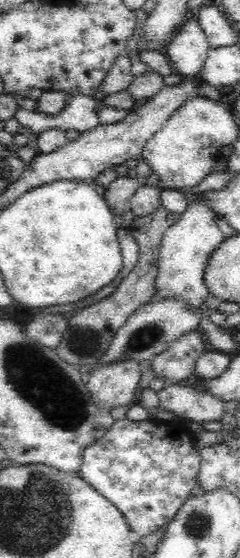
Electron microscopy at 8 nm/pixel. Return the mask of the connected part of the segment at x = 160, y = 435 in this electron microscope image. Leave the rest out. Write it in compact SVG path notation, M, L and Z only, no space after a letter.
M125 417L113 419L112 426L92 445L82 450L73 474L90 483L100 494L118 506L133 535L143 535L155 526L166 525L174 518L174 513L196 485L199 466L200 456L194 447L194 433L185 426L185 422L165 422L151 418L132 421Z

